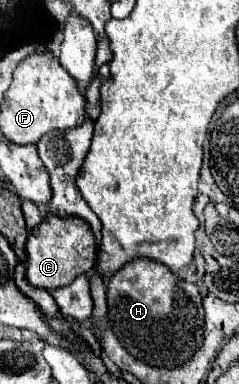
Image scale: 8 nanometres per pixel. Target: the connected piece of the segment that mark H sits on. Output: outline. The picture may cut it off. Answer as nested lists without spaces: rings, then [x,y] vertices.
[[[139,258],[125,264],[111,276],[107,300],[111,330],[131,356],[149,366],[177,367],[189,360],[203,342],[203,302],[199,288],[177,278],[159,262]]]

